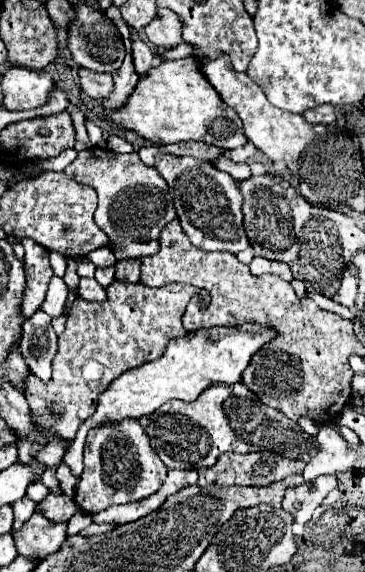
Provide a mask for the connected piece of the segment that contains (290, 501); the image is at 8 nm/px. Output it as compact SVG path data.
M324 475L324 477L318 477L310 483L302 483L300 487L286 491L284 501L282 501L282 509L292 513L294 521L310 521L314 509L322 503L322 499L334 487L338 487L338 481L332 475Z

